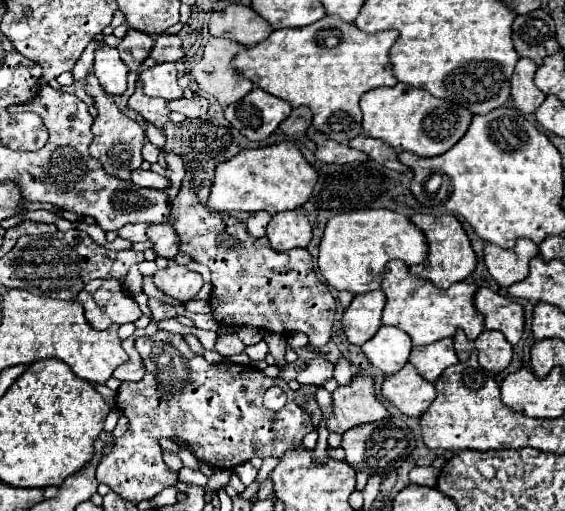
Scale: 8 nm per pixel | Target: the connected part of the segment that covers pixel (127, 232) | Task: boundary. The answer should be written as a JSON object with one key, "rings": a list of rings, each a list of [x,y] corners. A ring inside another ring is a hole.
{"rings":[[[127,223],[127,225],[123,225],[117,233],[119,233],[119,237],[129,239],[129,241],[135,243],[135,239],[147,239],[145,229],[147,229],[145,223]]]}

